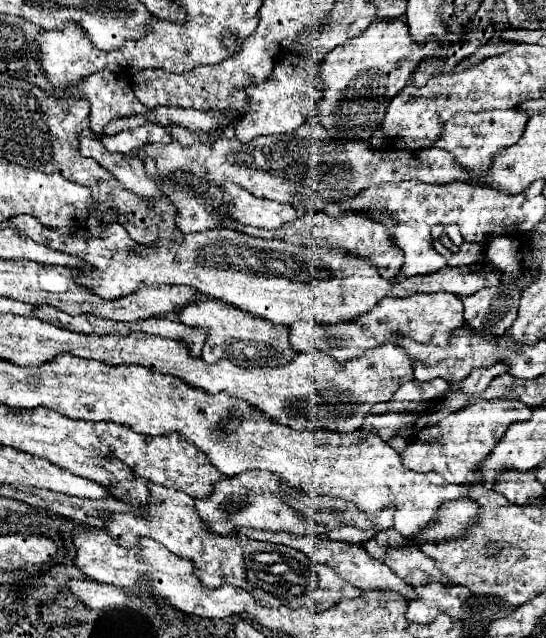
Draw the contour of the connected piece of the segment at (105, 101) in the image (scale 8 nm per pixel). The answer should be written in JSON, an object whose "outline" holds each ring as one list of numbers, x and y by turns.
{"outline":[[102,70,84,78,84,82,72,88,66,88,64,94,82,96,90,100,92,104,90,128,96,130,96,134,100,134,100,130,104,130,104,126,114,118,132,116,148,110,134,96,130,80,126,76,118,76,108,70]]}

